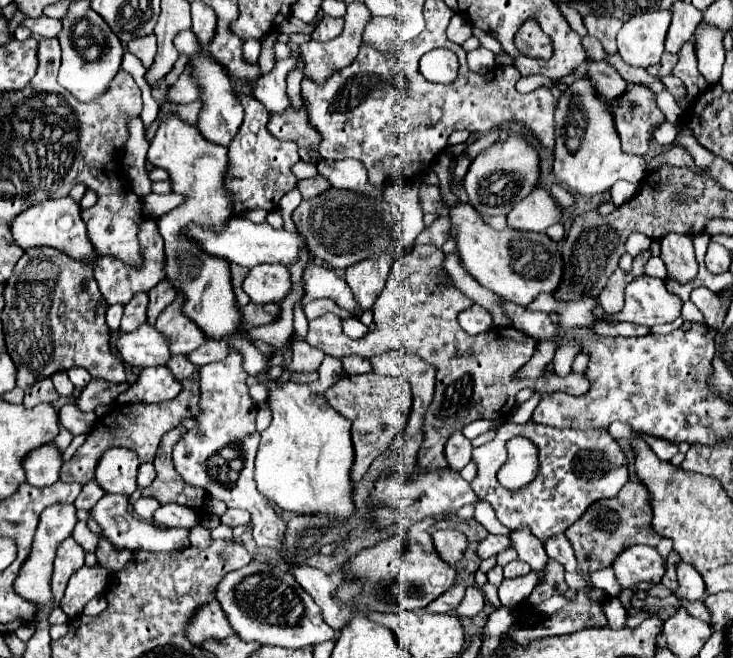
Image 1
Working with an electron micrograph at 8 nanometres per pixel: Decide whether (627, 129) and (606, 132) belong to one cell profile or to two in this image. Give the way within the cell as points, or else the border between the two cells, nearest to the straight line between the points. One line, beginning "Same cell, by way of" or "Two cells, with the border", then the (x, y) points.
Two cells, with the border (607, 102), (621, 141), (621, 150), (627, 154), (644, 156)

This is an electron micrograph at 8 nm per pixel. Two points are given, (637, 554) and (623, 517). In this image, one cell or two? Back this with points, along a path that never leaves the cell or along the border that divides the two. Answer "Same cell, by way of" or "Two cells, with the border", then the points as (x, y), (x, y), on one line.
Two cells, with the border (611, 567), (615, 556), (618, 556), (619, 552), (626, 550), (632, 545), (656, 546)

